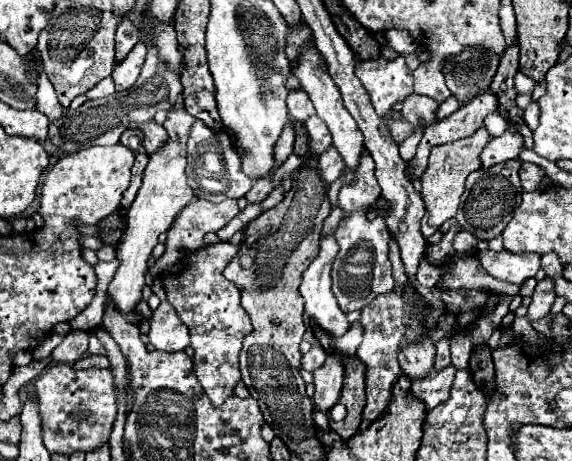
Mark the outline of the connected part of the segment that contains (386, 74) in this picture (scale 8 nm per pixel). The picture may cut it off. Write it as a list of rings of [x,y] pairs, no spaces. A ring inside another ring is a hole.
[[[379,56],[377,60],[361,60],[357,62],[355,66],[355,74],[357,78],[365,84],[369,96],[371,96],[371,102],[373,102],[373,108],[375,112],[385,120],[385,124],[389,126],[393,138],[397,144],[401,144],[407,136],[411,136],[411,126],[409,122],[405,122],[395,110],[393,110],[393,104],[405,100],[411,92],[413,92],[413,74],[411,70],[407,68],[405,64],[405,58],[403,56],[397,56],[395,60],[387,60],[383,56]],[[363,64],[371,64],[371,66],[363,66]]]

